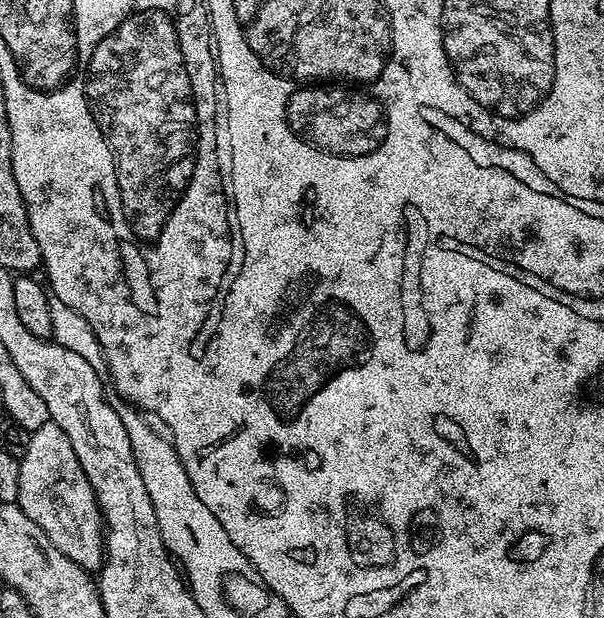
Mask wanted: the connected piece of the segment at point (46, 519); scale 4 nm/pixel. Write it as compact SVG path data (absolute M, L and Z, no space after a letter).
M49 421L31 433L20 461L20 492L17 506L56 544L68 560L94 572L102 565L104 557L104 523L92 484L68 444L68 436L54 422Z

